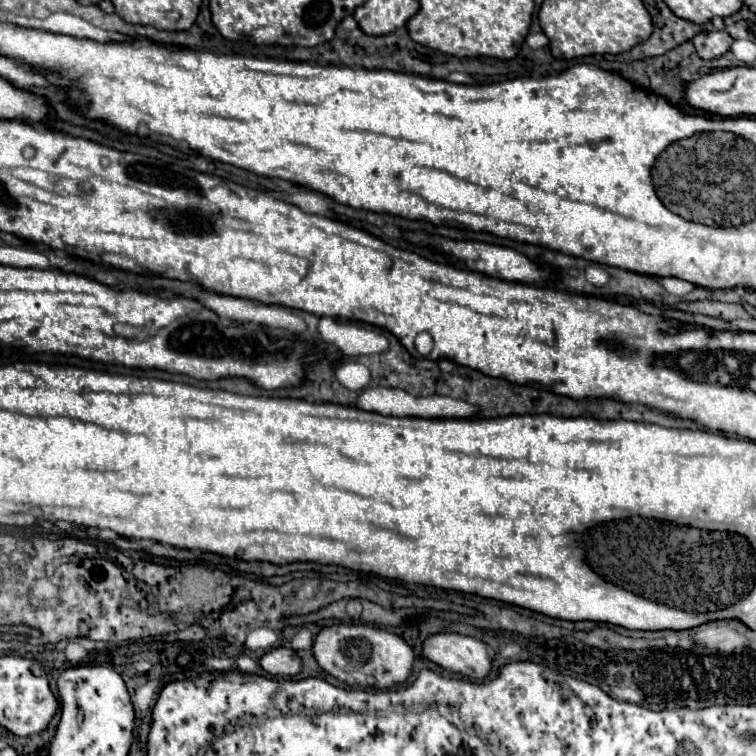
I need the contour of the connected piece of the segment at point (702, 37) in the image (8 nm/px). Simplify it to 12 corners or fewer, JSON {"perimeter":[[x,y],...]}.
{"perimeter":[[700,32],[694,42],[700,58],[716,60],[730,50],[728,32]]}

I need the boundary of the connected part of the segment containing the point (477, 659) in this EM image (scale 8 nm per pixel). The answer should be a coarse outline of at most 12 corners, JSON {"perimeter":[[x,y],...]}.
{"perimeter":[[434,634],[422,654],[434,664],[482,680],[492,656],[482,640]]}

